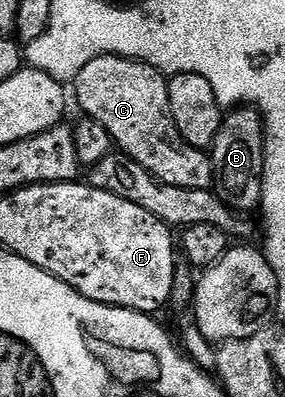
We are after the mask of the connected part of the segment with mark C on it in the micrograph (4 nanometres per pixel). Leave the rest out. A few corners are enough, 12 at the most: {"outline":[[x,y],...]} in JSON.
{"outline":[[103,54],[76,102],[115,149],[174,188],[212,190],[212,160],[182,140],[168,78]]}

